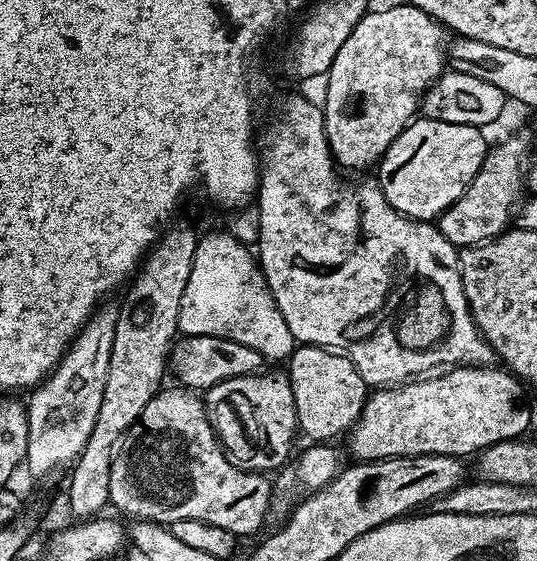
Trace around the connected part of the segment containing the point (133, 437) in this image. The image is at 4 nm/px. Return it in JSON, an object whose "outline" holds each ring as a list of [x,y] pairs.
{"outline":[[[162,389],[158,391],[157,396],[151,401],[147,401],[147,405],[143,409],[143,413],[134,421],[127,429],[127,433],[117,444],[113,452],[113,460],[111,461],[111,477],[109,478],[109,503],[117,506],[125,515],[130,515],[130,520],[144,521],[147,523],[164,523],[170,525],[175,521],[183,521],[184,518],[191,518],[197,522],[210,523],[211,525],[219,525],[219,529],[227,529],[232,535],[244,537],[244,535],[253,535],[265,523],[265,515],[270,514],[270,503],[272,501],[273,484],[268,474],[246,469],[237,466],[232,458],[230,460],[225,456],[223,448],[217,444],[217,435],[213,432],[213,427],[209,424],[209,415],[206,404],[200,403],[198,396],[189,389],[177,389],[181,391],[168,391]]]}

